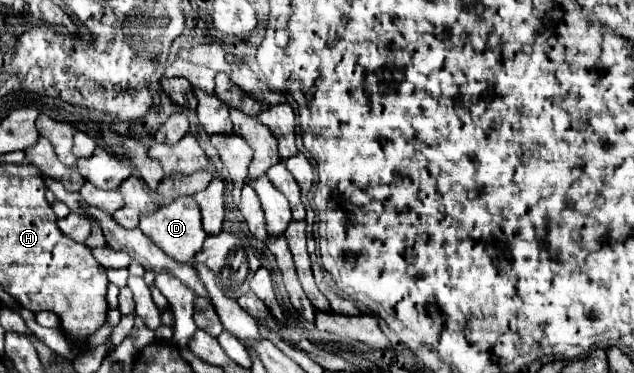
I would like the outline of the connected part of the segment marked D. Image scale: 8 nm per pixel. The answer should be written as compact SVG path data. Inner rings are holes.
M178 196L174 202L160 206L154 212L142 214L140 216L140 228L156 246L162 246L162 250L166 250L166 254L170 254L178 262L192 262L194 256L202 250L204 238L208 236L202 228L198 204L192 196Z

